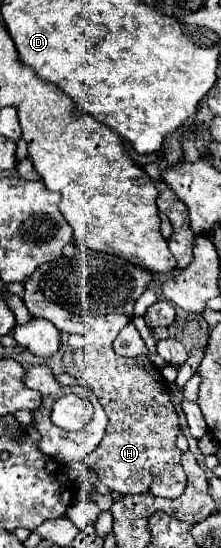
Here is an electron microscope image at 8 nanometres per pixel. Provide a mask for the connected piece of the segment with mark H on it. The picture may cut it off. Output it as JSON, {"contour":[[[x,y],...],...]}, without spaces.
{"contour":[[[78,250],[72,258],[48,262],[24,282],[24,304],[32,316],[50,320],[60,332],[82,334],[86,338],[86,366],[81,379],[104,406],[110,424],[98,448],[86,456],[84,464],[94,468],[100,482],[120,494],[150,492],[162,498],[176,498],[184,492],[186,474],[180,464],[176,436],[180,432],[178,414],[170,400],[168,384],[152,366],[148,356],[122,358],[112,350],[112,342],[122,328],[122,306],[116,298],[140,298],[154,278],[148,272],[94,250]]]}

